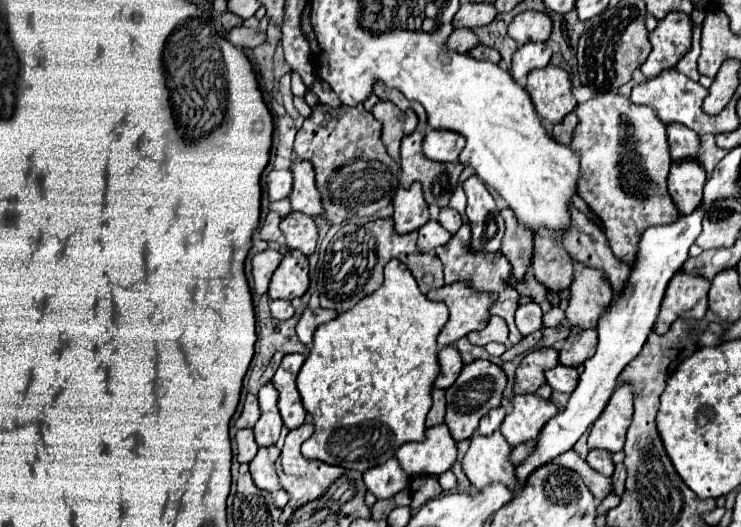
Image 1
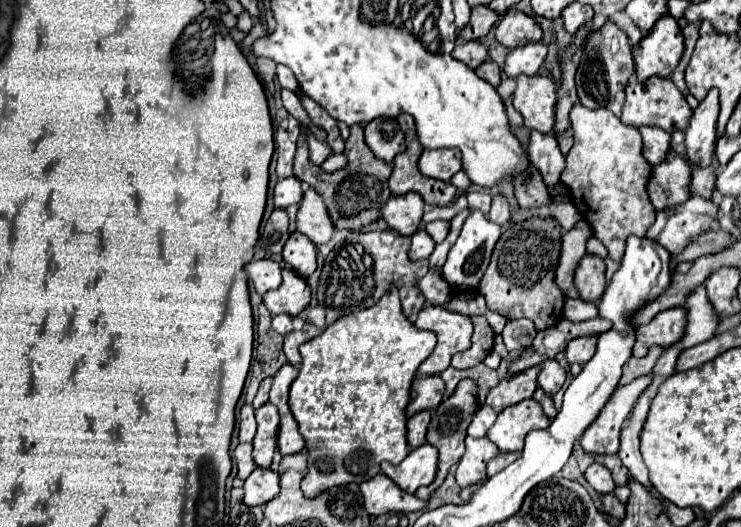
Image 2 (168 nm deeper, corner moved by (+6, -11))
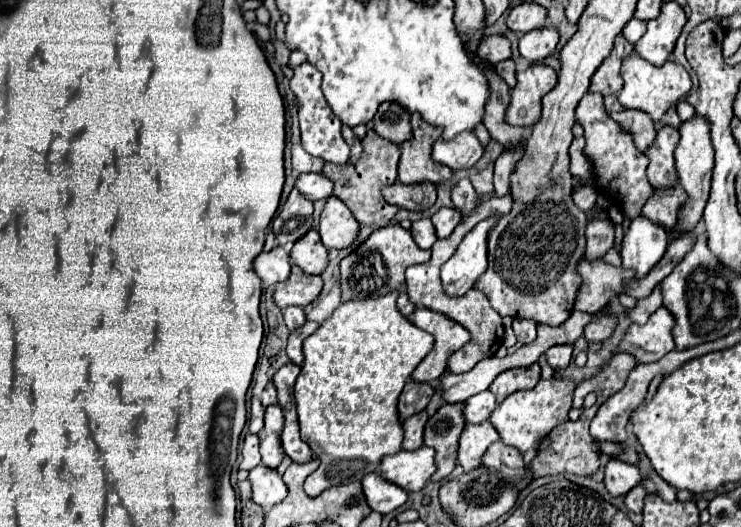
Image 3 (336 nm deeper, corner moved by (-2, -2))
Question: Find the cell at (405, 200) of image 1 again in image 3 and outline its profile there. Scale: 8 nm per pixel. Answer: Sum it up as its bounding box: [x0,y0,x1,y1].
[382,183,436,211]

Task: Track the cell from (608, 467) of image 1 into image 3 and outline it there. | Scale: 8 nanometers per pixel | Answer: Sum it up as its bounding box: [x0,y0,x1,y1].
[604,459,640,495]

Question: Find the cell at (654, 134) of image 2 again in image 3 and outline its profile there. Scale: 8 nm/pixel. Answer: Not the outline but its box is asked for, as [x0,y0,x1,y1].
[612,109,656,151]

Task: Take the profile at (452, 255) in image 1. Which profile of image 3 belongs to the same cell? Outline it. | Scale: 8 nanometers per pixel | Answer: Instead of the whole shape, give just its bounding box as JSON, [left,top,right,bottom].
[452,179,480,217]

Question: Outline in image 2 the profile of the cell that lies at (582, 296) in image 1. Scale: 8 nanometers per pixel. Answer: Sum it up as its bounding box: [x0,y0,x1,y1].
[574,254,606,302]

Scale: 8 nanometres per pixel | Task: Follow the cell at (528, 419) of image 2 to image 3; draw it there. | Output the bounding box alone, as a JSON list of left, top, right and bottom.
[490,379,574,453]

